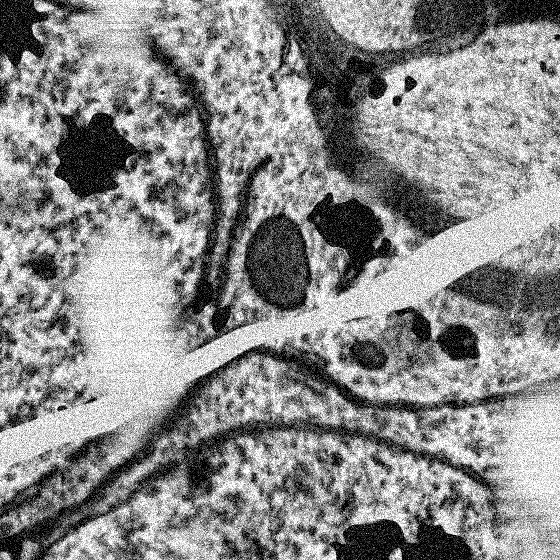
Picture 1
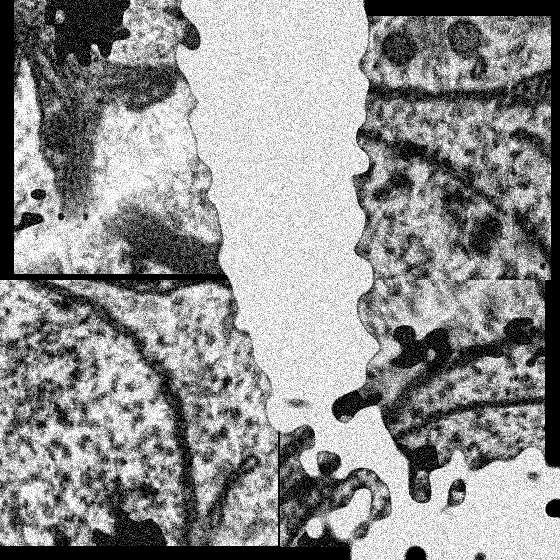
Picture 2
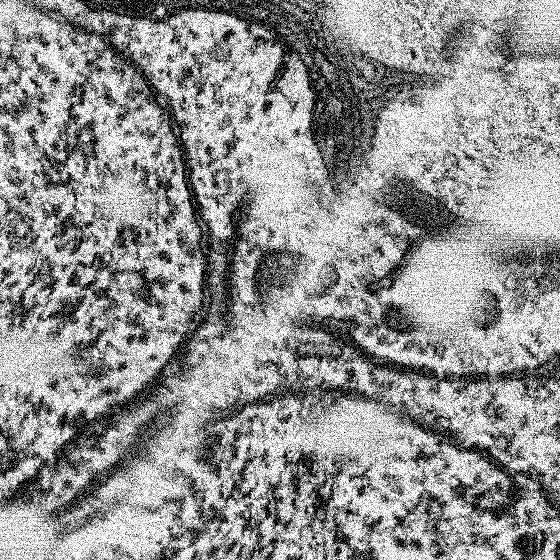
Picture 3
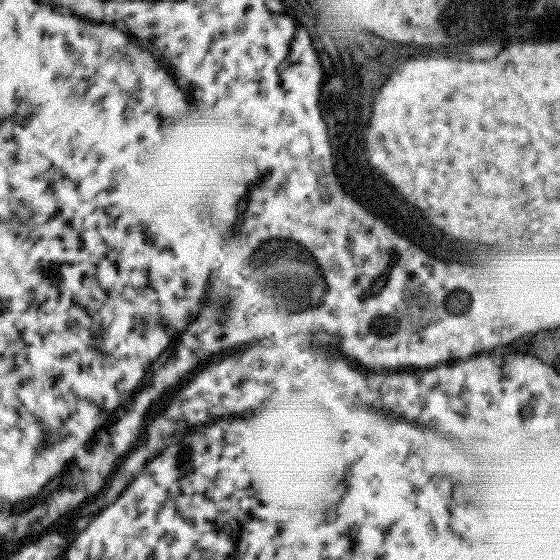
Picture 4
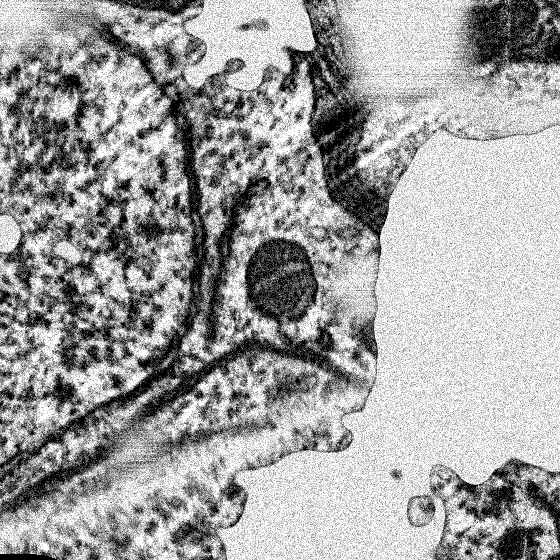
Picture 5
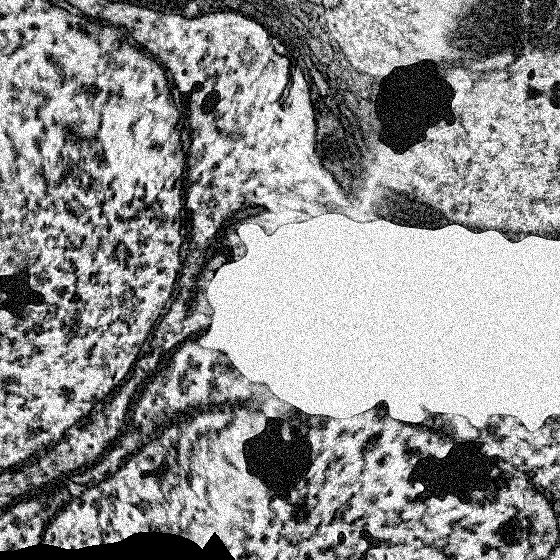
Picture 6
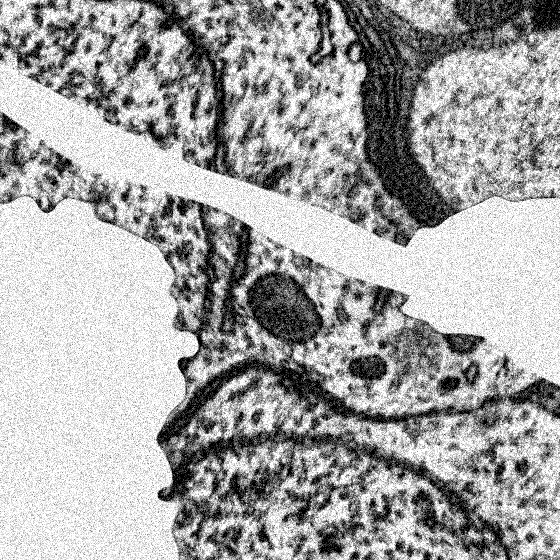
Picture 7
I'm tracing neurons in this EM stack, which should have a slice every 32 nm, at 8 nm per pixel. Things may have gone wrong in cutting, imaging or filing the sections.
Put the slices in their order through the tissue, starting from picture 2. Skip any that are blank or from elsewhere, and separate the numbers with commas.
2, 5, 6, 3, 4, 1, 7

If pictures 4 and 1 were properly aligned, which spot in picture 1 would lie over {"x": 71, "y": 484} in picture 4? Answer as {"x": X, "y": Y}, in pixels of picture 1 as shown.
{"x": 47, "y": 492}

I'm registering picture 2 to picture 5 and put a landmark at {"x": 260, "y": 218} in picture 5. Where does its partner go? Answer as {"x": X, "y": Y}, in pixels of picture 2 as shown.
{"x": 252, "y": 496}

